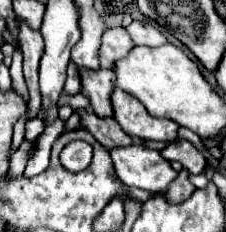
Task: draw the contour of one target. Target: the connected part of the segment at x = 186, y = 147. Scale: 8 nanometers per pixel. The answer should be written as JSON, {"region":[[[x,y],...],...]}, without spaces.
{"region":[[[177,140],[167,144],[161,150],[161,156],[165,160],[177,160],[183,164],[185,170],[189,170],[191,174],[201,174],[205,170],[205,156],[187,140]]]}

